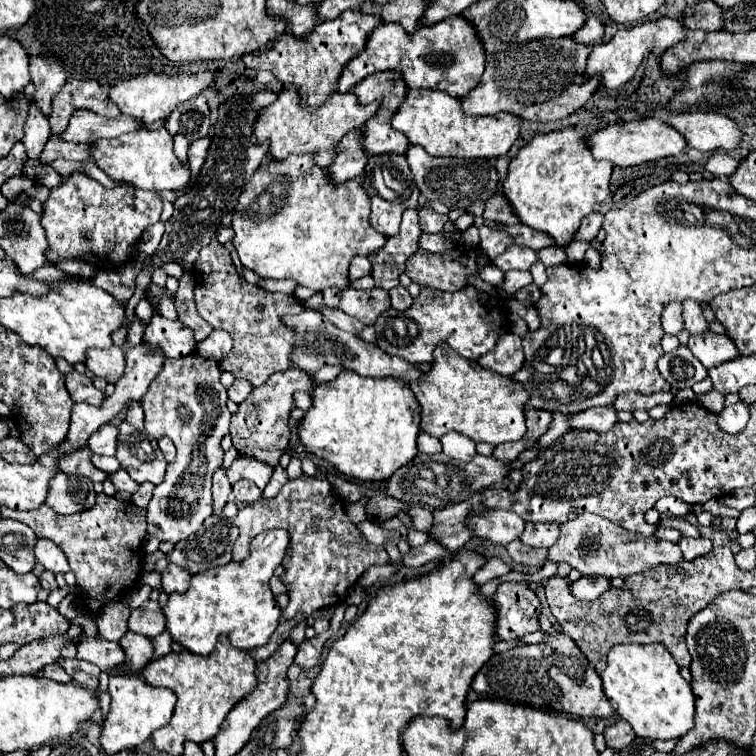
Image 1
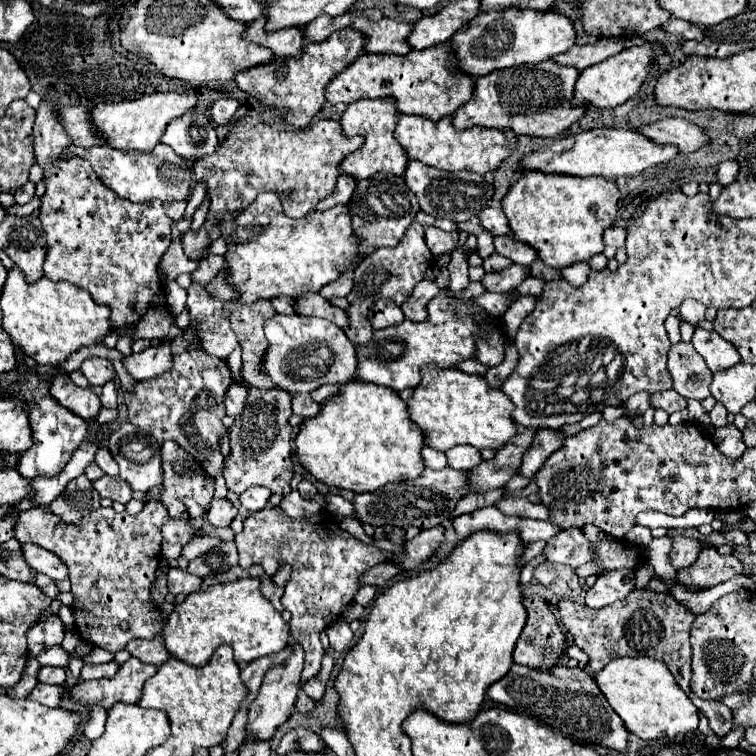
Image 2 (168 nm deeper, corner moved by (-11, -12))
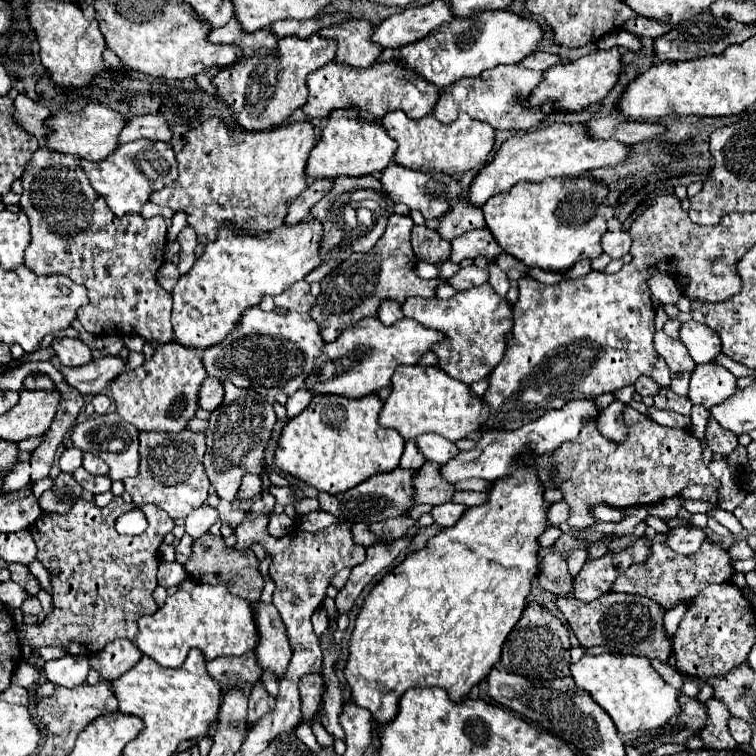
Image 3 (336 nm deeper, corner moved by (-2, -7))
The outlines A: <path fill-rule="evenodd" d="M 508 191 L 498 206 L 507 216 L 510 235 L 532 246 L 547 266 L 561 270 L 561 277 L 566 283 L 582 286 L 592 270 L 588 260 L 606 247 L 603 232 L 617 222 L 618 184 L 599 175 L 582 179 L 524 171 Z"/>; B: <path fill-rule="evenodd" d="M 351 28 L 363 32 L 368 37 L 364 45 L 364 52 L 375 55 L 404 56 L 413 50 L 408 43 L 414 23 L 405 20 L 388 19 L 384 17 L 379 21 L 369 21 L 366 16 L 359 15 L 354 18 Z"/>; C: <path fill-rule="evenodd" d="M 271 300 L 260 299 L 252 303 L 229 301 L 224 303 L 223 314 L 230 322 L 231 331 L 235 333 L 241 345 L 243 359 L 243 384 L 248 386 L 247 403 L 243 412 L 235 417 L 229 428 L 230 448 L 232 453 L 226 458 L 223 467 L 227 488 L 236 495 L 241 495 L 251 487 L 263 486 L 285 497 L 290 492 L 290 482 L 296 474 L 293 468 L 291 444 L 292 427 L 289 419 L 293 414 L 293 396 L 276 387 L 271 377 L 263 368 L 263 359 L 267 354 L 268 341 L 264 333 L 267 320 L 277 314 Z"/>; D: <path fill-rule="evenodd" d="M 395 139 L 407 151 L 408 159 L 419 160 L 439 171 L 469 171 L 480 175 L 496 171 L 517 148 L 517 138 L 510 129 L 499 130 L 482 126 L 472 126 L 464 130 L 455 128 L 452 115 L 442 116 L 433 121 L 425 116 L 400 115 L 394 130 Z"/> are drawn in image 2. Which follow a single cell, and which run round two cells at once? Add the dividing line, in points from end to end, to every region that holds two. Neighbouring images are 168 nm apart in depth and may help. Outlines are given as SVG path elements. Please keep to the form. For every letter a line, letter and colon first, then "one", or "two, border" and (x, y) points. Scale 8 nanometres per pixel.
A: two, border (587, 263), (576, 262), (560, 269)
B: one
C: two, border (248, 387), (252, 386), (259, 389), (275, 387)
D: one

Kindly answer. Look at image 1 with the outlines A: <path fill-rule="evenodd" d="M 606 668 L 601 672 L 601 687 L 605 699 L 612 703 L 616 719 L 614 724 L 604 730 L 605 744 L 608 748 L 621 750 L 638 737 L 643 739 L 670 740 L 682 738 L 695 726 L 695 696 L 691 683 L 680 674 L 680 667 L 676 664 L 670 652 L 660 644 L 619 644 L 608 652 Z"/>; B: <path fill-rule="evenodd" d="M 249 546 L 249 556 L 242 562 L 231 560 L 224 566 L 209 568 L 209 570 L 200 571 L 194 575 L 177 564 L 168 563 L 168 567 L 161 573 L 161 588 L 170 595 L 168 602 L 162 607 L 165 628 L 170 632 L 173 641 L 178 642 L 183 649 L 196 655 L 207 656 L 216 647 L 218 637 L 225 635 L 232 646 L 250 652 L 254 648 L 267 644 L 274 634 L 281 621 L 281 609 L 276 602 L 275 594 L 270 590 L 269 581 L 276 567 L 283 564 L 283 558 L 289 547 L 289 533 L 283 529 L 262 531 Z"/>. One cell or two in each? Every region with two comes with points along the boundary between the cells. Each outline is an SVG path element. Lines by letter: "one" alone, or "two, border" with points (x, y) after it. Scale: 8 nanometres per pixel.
A: two, border (616, 716), (622, 719), (637, 736)
B: two, border (192, 575), (188, 586), (182, 592), (174, 591), (169, 594)

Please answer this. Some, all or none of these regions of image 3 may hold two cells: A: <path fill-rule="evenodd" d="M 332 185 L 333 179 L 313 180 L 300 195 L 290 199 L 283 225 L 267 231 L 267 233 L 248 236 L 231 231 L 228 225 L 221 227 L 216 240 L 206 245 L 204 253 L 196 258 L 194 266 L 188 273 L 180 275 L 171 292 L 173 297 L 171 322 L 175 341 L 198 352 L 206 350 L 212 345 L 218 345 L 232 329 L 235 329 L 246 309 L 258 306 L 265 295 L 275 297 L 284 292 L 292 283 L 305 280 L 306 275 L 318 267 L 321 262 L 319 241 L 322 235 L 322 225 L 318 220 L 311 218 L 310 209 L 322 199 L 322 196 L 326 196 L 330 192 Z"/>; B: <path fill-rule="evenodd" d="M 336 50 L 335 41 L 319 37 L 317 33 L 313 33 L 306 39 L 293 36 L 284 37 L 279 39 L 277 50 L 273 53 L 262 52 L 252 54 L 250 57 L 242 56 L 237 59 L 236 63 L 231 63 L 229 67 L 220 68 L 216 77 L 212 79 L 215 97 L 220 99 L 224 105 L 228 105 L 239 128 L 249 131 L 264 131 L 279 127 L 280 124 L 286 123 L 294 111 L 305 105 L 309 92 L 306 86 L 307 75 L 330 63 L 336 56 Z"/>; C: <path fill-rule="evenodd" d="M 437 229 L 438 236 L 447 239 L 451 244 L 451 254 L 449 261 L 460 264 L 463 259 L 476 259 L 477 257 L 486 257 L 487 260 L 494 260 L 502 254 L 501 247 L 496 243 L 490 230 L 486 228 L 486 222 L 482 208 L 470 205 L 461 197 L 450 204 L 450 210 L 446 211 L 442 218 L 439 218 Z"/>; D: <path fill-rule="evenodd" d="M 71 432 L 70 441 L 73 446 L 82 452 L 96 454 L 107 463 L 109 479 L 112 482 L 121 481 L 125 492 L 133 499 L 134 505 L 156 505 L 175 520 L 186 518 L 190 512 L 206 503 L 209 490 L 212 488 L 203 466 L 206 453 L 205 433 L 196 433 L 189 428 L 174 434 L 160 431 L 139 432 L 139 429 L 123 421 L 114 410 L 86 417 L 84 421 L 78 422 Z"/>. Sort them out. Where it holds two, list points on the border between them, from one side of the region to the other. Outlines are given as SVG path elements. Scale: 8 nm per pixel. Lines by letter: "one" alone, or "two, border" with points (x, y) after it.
A: two, border (310, 218), (295, 224), (283, 224)
B: one
C: two, border (485, 228), (480, 227), (467, 230), (450, 241)
D: two, border (139, 432), (137, 434), (139, 457), (137, 473), (134, 476), (125, 478), (121, 482)

